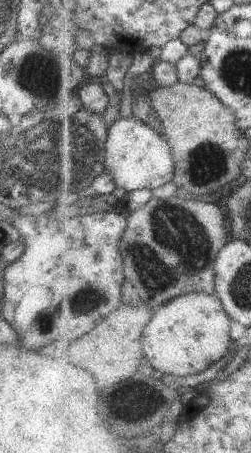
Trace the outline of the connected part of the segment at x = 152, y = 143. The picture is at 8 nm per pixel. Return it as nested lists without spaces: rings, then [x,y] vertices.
[[[135,117],[118,118],[109,127],[106,141],[106,171],[111,175],[117,187],[127,192],[139,189],[154,190],[173,181],[175,160],[169,139],[154,127],[139,121]]]

